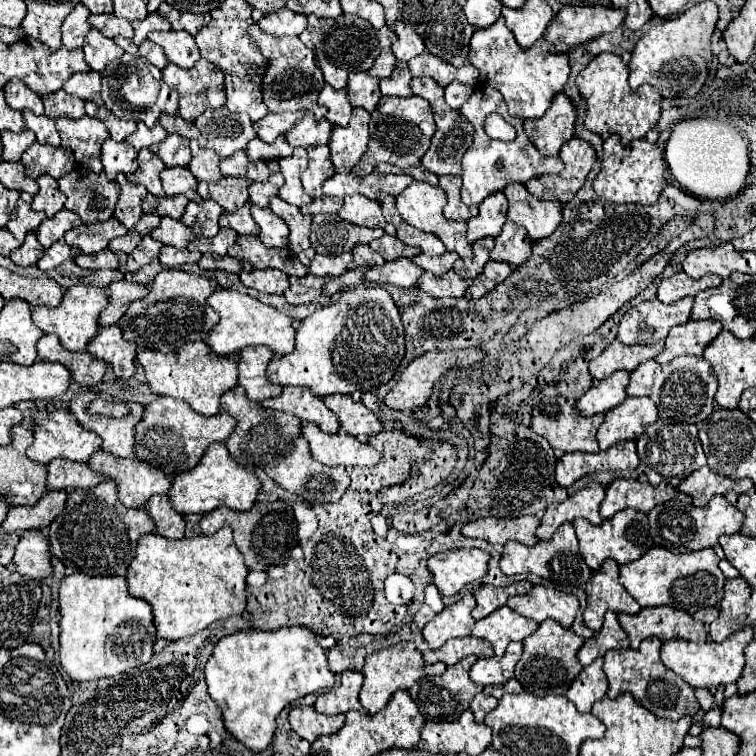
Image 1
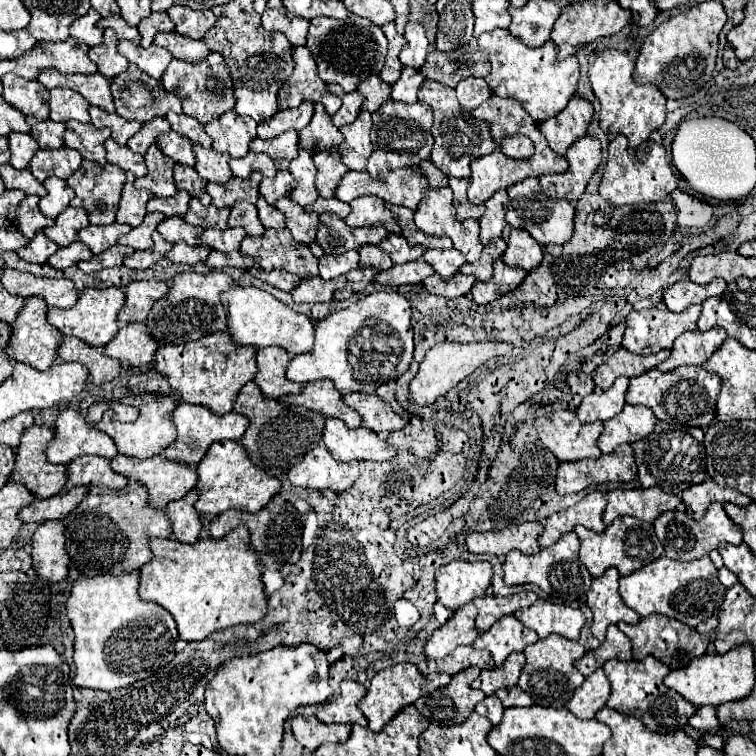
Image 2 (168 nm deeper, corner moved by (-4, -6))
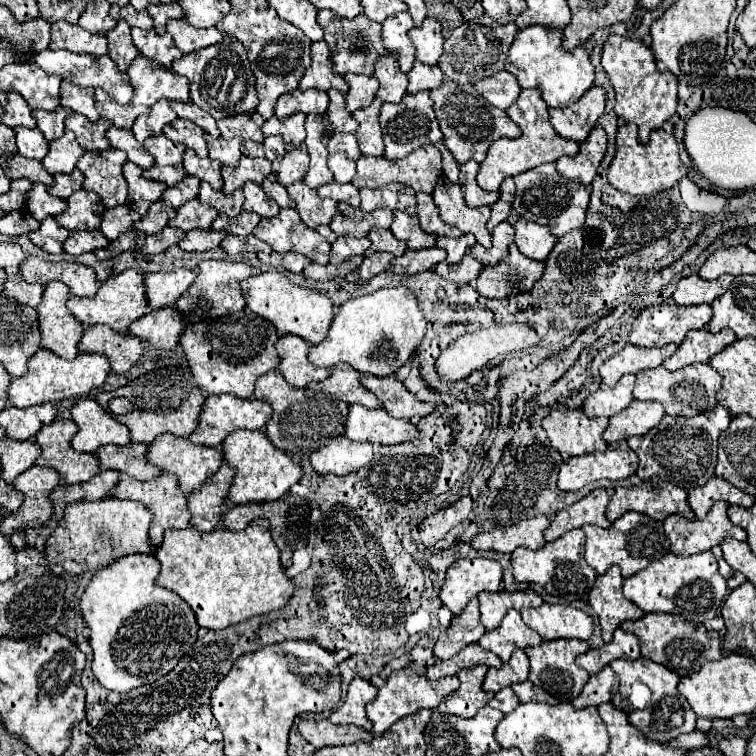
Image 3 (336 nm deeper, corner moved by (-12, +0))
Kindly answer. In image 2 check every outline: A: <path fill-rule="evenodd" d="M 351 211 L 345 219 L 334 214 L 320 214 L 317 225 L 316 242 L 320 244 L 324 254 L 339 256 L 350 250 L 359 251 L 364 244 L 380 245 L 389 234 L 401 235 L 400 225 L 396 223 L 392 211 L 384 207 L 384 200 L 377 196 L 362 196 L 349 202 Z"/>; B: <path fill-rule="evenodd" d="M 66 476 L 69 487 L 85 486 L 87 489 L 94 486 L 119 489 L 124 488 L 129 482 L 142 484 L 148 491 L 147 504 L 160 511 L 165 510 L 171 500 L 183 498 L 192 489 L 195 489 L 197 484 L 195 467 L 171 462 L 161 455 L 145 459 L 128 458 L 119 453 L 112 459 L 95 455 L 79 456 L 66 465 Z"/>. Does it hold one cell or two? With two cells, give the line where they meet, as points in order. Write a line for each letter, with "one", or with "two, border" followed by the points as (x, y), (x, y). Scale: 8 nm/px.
A: two, border (345, 219), (347, 223), (354, 227), (378, 224), (389, 233)
B: two, border (110, 459), (109, 465), (129, 481)

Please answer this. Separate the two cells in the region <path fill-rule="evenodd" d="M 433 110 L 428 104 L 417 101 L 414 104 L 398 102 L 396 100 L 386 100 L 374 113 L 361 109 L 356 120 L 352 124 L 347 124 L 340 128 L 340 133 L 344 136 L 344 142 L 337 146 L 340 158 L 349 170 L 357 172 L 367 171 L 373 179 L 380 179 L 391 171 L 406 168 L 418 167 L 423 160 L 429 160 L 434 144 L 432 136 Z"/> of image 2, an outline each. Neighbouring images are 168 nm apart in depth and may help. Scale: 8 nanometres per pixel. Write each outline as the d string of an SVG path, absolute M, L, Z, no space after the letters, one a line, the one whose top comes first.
M386 100L376 112L371 113L372 153L367 160L367 172L373 179L380 179L391 171L418 167L423 160L429 160L434 144L432 136L433 110L428 104L417 101L414 104Z
M361 109L356 120L340 128L344 142L337 146L340 158L349 170L357 172L367 171L367 160L372 153L371 113Z

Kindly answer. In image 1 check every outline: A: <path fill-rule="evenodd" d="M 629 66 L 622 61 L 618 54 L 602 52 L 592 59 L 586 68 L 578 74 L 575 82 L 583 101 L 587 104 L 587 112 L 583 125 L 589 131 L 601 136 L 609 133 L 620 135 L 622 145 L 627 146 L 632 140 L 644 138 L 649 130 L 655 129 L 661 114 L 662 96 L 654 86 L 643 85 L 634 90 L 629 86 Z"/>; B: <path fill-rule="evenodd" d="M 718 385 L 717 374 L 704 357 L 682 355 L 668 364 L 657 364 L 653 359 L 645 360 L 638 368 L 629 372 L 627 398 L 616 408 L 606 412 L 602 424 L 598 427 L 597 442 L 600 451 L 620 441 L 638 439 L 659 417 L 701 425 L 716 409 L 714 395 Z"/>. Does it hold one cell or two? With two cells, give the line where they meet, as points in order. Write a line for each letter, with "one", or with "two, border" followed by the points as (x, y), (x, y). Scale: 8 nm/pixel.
A: one
B: two, border (627, 397), (646, 396), (655, 406), (659, 416)

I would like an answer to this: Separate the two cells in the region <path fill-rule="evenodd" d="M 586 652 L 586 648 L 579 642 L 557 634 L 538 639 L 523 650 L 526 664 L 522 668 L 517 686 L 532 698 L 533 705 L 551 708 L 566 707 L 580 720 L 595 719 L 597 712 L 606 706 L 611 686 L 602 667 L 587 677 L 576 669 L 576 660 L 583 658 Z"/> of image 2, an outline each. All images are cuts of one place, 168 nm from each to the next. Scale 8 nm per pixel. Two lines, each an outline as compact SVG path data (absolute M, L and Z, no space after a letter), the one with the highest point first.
M557 634L538 639L523 650L523 654L526 655L526 664L522 668L517 686L532 698L533 705L563 708L567 700L572 698L576 688L585 680L582 672L576 669L575 663L576 660L583 658L586 652L586 648L579 642Z
M602 667L585 677L581 686L573 692L565 705L580 720L595 719L597 712L606 706L611 686Z

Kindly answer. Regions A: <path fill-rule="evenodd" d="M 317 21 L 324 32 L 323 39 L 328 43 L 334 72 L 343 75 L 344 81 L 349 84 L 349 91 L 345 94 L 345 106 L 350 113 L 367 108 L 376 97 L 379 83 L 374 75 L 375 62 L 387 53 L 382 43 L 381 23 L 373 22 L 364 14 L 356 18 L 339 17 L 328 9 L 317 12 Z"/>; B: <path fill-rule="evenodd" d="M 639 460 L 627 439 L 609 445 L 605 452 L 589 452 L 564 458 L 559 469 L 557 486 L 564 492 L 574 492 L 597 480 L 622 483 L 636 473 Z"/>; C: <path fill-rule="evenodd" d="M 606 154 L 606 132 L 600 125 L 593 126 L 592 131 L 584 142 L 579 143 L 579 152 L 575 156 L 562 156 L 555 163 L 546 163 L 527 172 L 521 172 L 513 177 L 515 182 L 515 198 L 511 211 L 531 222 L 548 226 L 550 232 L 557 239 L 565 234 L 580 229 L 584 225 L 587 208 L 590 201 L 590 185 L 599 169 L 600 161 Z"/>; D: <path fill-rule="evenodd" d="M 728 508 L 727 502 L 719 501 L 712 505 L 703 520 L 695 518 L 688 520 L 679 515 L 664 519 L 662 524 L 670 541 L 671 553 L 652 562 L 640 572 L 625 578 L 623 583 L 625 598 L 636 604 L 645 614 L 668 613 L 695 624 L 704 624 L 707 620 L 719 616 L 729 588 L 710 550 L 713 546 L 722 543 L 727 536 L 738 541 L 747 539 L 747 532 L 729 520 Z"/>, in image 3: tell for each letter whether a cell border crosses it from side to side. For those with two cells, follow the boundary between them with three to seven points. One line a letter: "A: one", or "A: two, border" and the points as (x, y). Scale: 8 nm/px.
A: two, border (343, 75), (347, 72), (373, 75)
B: one
C: two, border (555, 163), (555, 169), (562, 175), (579, 180), (589, 187)
D: two, border (709, 551), (700, 551), (686, 556), (671, 553)

